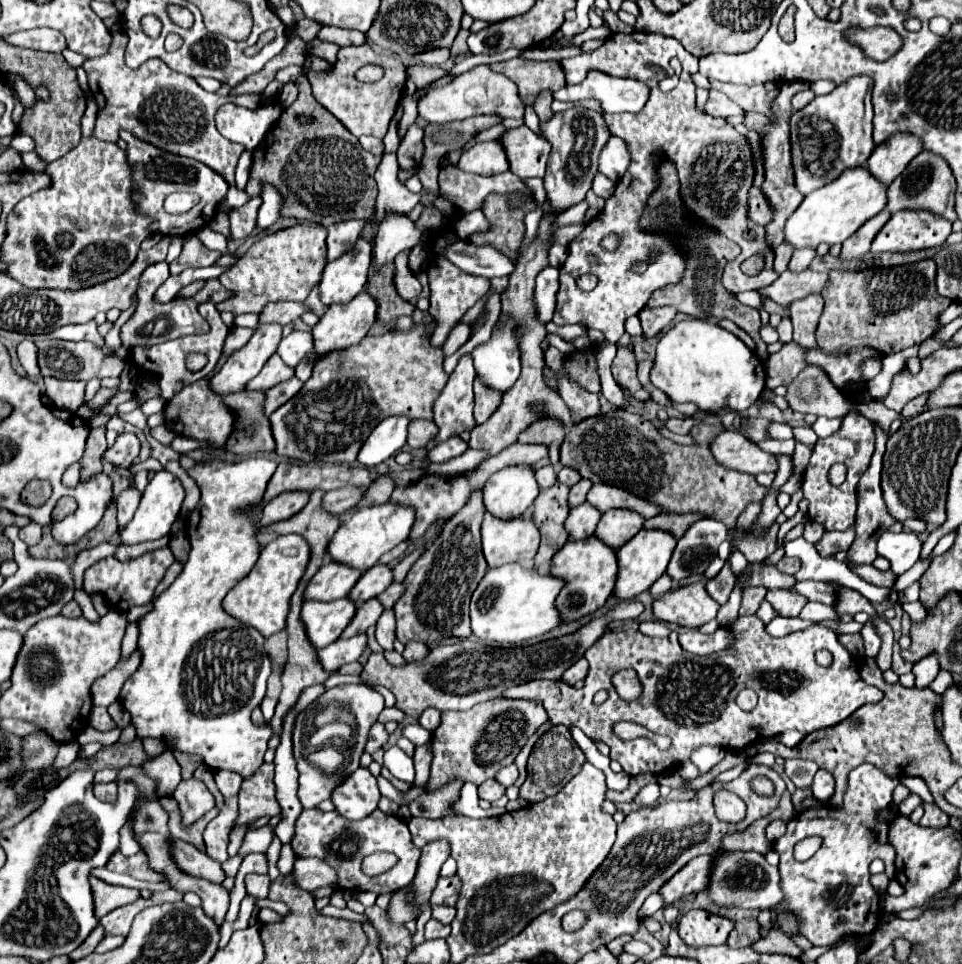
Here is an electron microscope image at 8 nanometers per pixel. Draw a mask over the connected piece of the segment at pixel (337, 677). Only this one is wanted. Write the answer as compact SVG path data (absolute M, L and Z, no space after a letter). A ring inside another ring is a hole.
M336 672L332 678L328 678L328 682L324 682L324 686L326 688L332 688L332 686L338 686L338 684L345 683L364 683L360 676L350 676L350 674L340 674L340 672Z

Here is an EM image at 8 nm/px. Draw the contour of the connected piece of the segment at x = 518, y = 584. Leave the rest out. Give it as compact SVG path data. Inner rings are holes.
M518 562L490 568L472 594L470 618L474 636L496 647L510 648L538 638L562 624L562 616L556 608L556 598L564 588L564 580L552 574L538 574L534 568L522 568Z

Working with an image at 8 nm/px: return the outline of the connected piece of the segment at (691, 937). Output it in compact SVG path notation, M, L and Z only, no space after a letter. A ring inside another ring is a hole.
M690 910L678 920L680 938L690 946L724 944L734 926L734 920L706 910Z

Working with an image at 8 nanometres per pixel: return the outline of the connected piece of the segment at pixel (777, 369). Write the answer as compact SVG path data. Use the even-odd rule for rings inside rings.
M794 342L784 344L782 350L772 354L766 362L766 388L788 386L798 376L798 372L802 372L800 366L804 366L804 350L794 346Z

